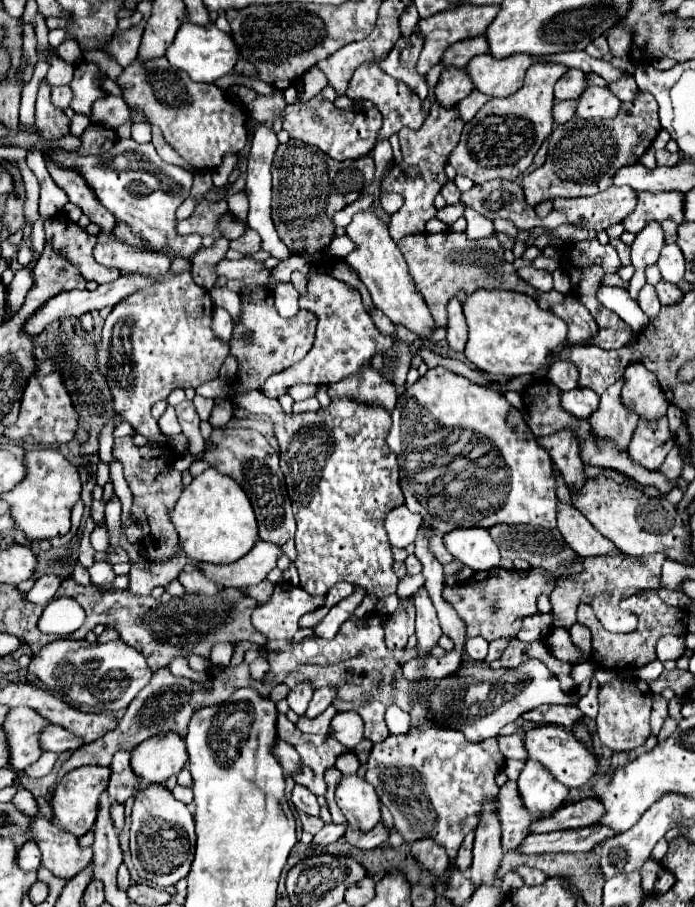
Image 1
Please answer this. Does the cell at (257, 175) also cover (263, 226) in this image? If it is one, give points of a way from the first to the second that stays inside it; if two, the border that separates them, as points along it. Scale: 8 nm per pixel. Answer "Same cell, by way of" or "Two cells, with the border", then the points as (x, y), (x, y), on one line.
Same cell, by way of (260, 200)

